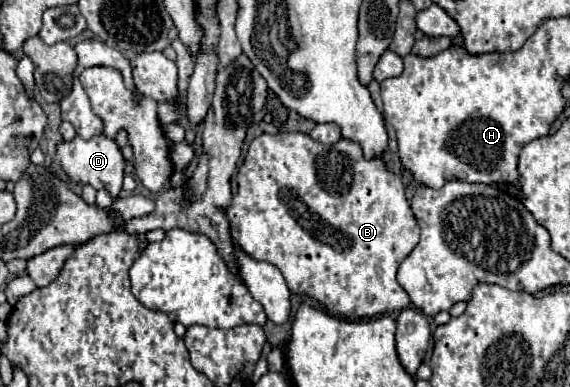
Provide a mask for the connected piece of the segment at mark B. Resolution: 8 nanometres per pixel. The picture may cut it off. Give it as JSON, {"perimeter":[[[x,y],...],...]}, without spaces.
{"perimeter":[[[283,132],[283,134],[261,134],[257,136],[247,150],[247,156],[243,160],[243,166],[237,172],[237,192],[231,198],[231,204],[225,208],[225,216],[231,226],[231,236],[237,240],[237,244],[255,260],[265,260],[275,264],[289,290],[295,294],[307,294],[321,302],[331,314],[341,314],[349,318],[371,318],[377,314],[387,314],[391,310],[403,310],[403,300],[409,300],[407,292],[403,286],[397,282],[397,268],[399,264],[413,252],[415,244],[419,244],[419,224],[411,212],[411,206],[405,196],[405,188],[399,176],[387,170],[383,160],[365,160],[363,152],[357,142],[351,140],[339,140],[331,146],[315,142],[309,134],[299,134],[299,132]]]}

